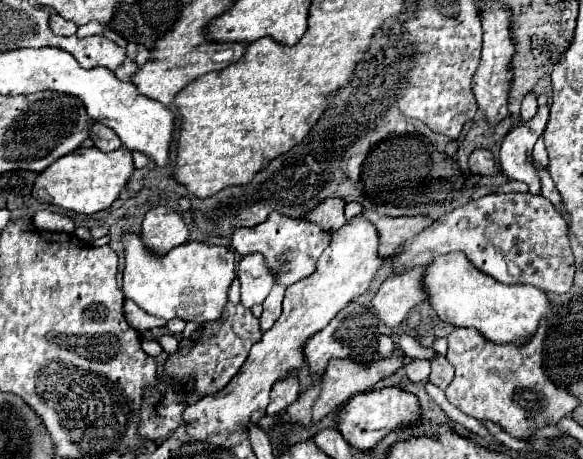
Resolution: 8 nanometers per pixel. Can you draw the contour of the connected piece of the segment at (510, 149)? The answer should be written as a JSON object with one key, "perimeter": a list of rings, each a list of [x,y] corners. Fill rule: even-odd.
{"perimeter":[[[542,106],[542,108],[538,108],[538,114],[530,122],[524,122],[518,128],[514,128],[512,132],[508,132],[502,142],[500,154],[498,154],[504,176],[508,180],[520,180],[520,182],[528,184],[528,190],[532,194],[540,194],[540,180],[530,164],[530,154],[532,154],[532,148],[534,148],[538,136],[546,128],[548,112],[550,112],[550,108]]]}

